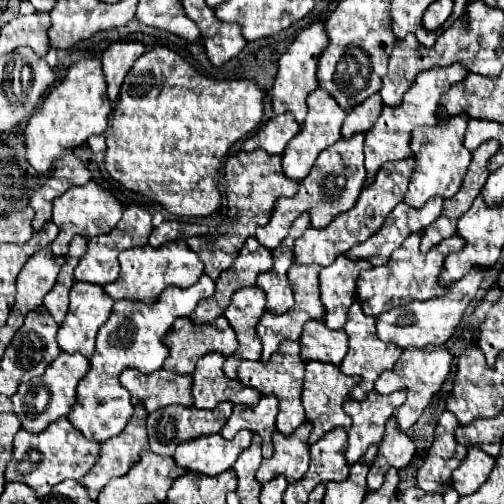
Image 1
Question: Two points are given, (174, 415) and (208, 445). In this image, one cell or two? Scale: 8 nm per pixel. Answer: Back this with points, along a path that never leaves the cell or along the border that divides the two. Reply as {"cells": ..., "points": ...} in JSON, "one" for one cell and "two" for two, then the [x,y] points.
{"cells":"two","points":[[172,457],[179,444],[189,443],[191,440],[196,440],[201,436],[217,435],[219,433]]}

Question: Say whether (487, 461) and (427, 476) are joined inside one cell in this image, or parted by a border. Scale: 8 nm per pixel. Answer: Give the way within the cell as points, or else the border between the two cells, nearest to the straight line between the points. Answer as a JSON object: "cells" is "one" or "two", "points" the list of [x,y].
{"cells":"two","points":[[451,486],[453,470],[455,470],[455,468],[458,468],[461,465],[461,462],[465,459],[468,447]]}

